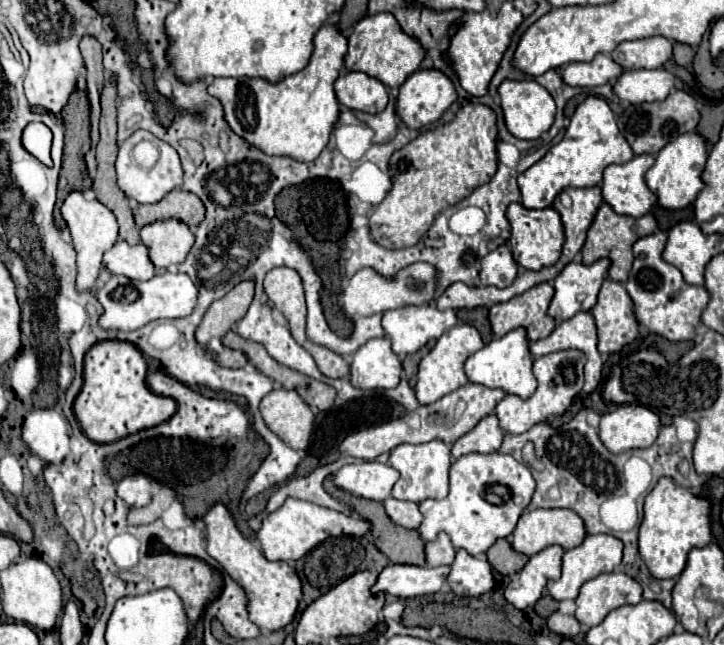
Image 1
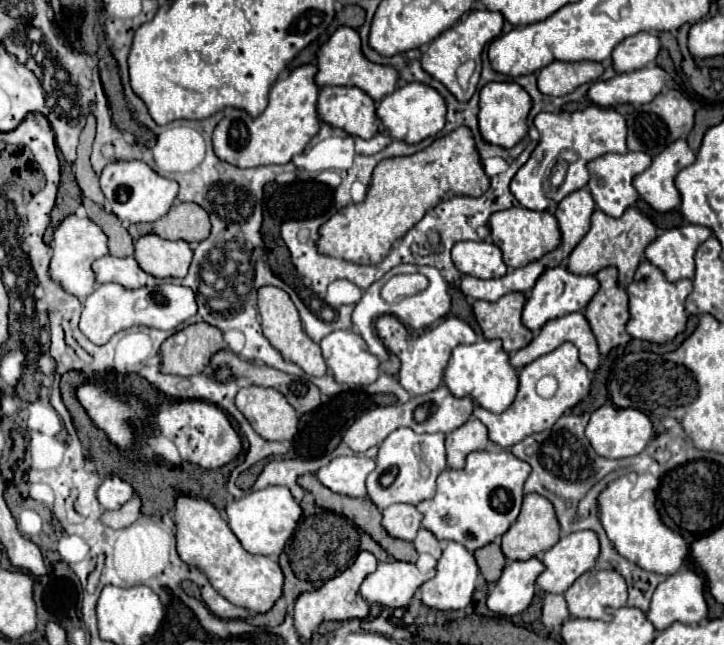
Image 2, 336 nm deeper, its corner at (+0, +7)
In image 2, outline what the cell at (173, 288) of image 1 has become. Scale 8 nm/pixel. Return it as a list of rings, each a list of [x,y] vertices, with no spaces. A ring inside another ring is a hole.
[[[103,283],[89,297],[85,297],[79,329],[95,345],[105,345],[115,333],[137,327],[137,325],[145,325],[145,327],[153,327],[161,331],[177,329],[181,323],[185,323],[195,313],[197,313],[195,293],[189,287],[163,283],[153,289],[143,287],[143,289],[131,291],[117,283]]]

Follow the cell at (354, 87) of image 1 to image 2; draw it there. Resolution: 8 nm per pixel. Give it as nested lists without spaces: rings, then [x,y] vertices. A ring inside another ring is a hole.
[[[323,87],[317,99],[321,121],[343,129],[351,137],[371,139],[379,133],[375,103],[357,87]]]

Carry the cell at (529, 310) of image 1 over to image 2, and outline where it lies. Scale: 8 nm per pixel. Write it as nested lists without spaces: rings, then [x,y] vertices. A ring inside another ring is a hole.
[[[507,293],[497,301],[475,301],[473,315],[485,339],[501,339],[505,353],[515,353],[531,343],[533,333],[521,323],[525,297],[521,293]]]

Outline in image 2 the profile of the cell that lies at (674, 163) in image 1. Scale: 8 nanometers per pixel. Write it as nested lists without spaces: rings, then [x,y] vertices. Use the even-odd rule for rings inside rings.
[[[675,141],[669,145],[669,149],[653,159],[651,167],[633,179],[633,187],[655,211],[671,211],[681,205],[681,195],[675,187],[675,175],[693,161],[695,155],[689,149],[687,141]]]

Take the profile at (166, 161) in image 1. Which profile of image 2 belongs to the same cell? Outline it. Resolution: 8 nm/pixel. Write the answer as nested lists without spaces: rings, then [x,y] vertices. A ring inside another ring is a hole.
[[[117,161],[117,163],[109,163],[103,173],[101,173],[101,191],[107,199],[107,209],[117,215],[125,225],[131,223],[151,223],[161,219],[173,205],[175,197],[177,197],[177,189],[179,185],[175,181],[169,181],[161,175],[157,175],[147,163],[143,161]],[[119,187],[127,189],[129,199],[125,203],[119,203],[115,199],[115,193]]]

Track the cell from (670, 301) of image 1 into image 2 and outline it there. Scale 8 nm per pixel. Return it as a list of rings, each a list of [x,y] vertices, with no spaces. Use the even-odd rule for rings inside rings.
[[[641,261],[641,265],[635,271],[633,283],[627,287],[629,313],[631,313],[631,319],[627,323],[627,333],[633,339],[641,339],[649,343],[667,343],[675,339],[675,335],[681,333],[687,323],[685,297],[691,293],[691,289],[693,283],[689,279],[669,283],[655,265],[651,265],[649,261]]]

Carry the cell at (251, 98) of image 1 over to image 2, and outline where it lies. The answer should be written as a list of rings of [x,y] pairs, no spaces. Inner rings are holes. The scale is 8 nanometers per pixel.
[[[303,65],[303,67],[293,69],[285,79],[279,79],[271,89],[267,109],[259,117],[249,117],[245,111],[239,111],[239,109],[227,109],[225,117],[215,127],[215,133],[213,133],[215,155],[221,161],[227,161],[241,169],[259,167],[259,165],[285,165],[295,155],[299,155],[307,147],[307,143],[319,133],[319,117],[315,109],[319,89],[315,85],[315,73],[317,73],[317,65]]]

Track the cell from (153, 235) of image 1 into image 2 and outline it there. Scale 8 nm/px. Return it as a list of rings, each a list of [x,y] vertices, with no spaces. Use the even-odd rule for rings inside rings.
[[[143,235],[135,241],[135,261],[159,279],[185,277],[191,263],[191,249],[185,241],[169,241],[159,235]]]

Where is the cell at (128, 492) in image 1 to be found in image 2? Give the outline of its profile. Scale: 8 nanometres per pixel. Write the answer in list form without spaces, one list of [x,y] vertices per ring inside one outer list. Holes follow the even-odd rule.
[[[107,477],[97,491],[97,499],[103,509],[119,509],[131,497],[133,497],[133,487],[119,477]]]

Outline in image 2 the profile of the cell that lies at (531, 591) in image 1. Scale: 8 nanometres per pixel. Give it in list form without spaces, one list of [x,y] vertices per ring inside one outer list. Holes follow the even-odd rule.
[[[537,557],[505,565],[499,581],[487,597],[487,607],[503,617],[515,617],[523,613],[531,605],[535,595],[535,579],[543,569],[545,567]]]

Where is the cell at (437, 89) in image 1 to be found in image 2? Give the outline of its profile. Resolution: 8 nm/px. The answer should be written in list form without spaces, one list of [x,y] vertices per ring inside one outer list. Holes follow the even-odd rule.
[[[407,83],[407,85],[397,87],[391,95],[387,95],[377,105],[375,113],[393,139],[399,139],[411,145],[411,143],[421,143],[423,139],[437,135],[445,125],[445,111],[447,111],[445,101],[433,87],[427,87],[421,83]]]

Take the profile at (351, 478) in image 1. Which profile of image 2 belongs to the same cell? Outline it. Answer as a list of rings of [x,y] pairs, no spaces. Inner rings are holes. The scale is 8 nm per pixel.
[[[365,455],[335,457],[317,471],[321,485],[347,497],[365,497],[365,479],[375,469],[375,461]]]

